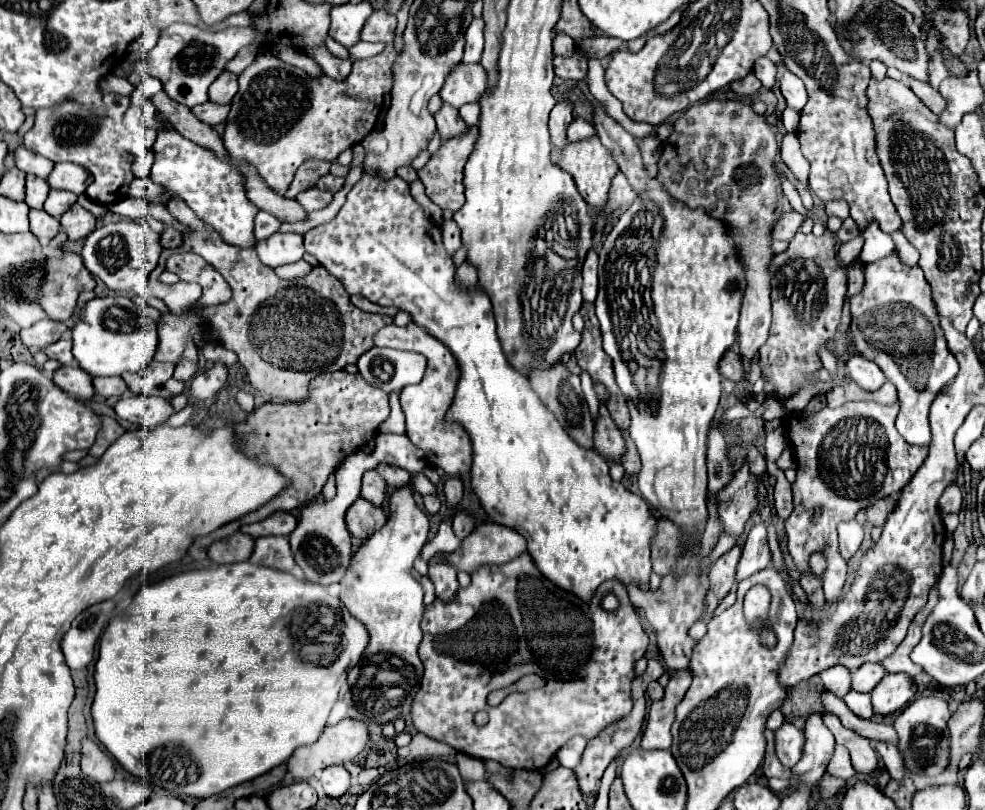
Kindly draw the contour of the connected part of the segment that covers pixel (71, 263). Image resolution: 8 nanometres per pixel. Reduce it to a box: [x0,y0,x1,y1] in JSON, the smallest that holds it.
[39,250,95,322]

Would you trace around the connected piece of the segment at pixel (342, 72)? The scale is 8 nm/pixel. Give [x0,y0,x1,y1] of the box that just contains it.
[307,46,351,80]

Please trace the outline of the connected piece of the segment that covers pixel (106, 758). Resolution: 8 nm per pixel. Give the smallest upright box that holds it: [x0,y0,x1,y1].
[81,738,115,782]

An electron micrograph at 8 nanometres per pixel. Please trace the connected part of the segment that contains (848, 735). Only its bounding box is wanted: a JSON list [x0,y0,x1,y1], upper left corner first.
[823,712,877,774]

